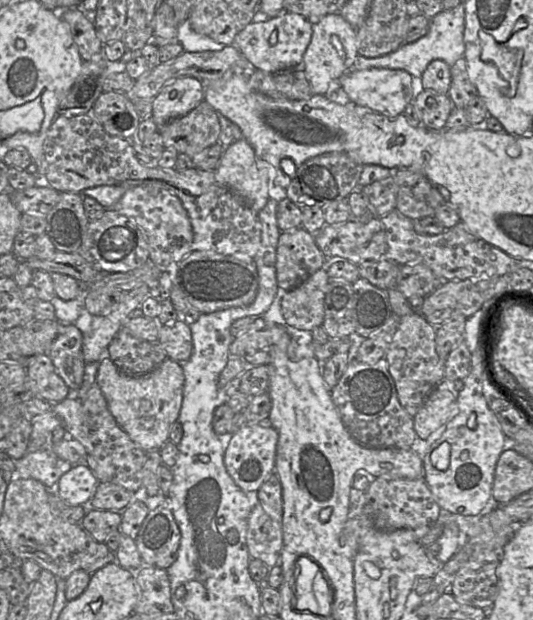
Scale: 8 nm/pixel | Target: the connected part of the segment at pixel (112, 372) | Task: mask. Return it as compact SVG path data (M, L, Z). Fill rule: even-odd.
M103 356L96 383L117 424L143 451L160 450L169 441L171 426L178 420L182 404L184 375L179 362L166 358L151 372L133 377L121 373L107 356Z

